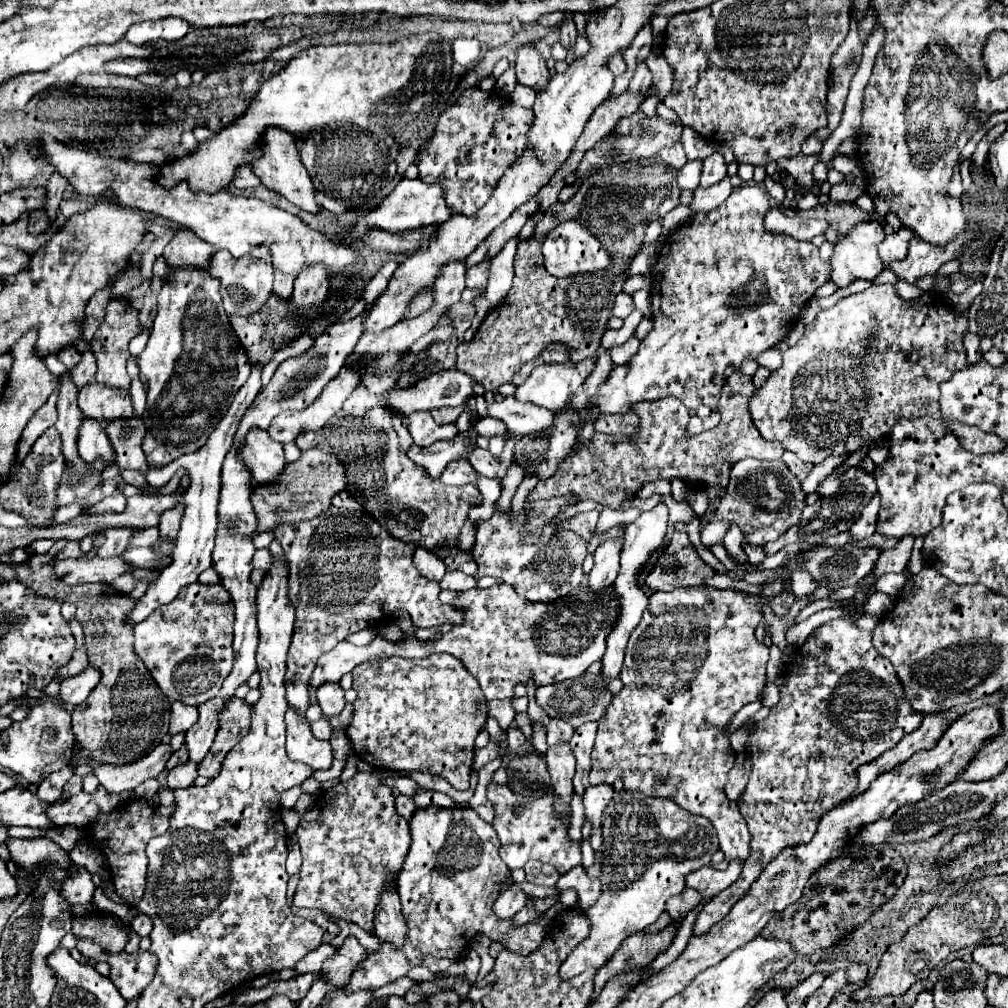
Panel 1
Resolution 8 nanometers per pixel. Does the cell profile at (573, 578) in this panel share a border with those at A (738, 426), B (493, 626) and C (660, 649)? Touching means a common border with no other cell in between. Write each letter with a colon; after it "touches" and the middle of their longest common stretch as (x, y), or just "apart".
A: touches (555, 496)
B: touches (537, 602)
C: apart

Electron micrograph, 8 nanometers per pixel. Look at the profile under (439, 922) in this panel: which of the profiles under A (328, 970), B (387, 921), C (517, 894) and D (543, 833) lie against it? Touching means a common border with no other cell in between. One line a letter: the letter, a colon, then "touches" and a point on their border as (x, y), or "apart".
A: touches (354, 971)
B: touches (404, 920)
C: touches (494, 903)
D: touches (500, 847)

